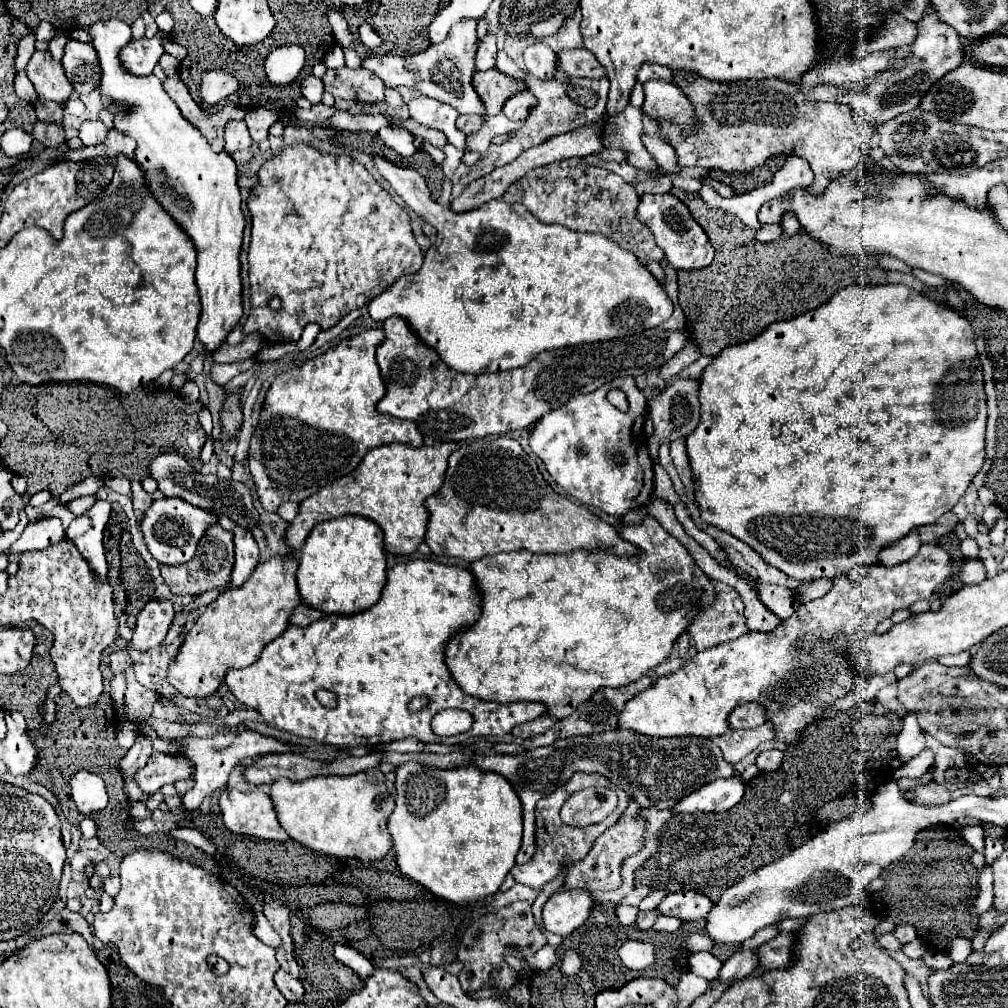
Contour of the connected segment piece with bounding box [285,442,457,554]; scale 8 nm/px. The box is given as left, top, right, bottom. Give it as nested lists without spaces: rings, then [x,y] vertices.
[[[445,442],[445,444],[421,446],[421,448],[413,448],[405,444],[389,444],[371,450],[365,456],[365,462],[361,462],[361,466],[353,470],[353,474],[339,478],[337,482],[325,486],[325,490],[319,490],[317,494],[309,496],[299,504],[299,514],[285,530],[285,544],[291,550],[299,552],[313,526],[325,520],[355,514],[373,520],[383,530],[385,552],[389,554],[415,552],[417,546],[423,542],[429,522],[429,512],[423,506],[423,502],[425,498],[437,494],[437,490],[441,488],[445,462],[453,446],[457,444]]]

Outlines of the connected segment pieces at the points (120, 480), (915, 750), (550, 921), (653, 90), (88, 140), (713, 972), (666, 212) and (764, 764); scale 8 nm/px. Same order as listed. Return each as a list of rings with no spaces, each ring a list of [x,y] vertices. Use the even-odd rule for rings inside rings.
[[[114,477],[114,478],[105,478],[105,484],[111,490],[120,493],[129,495],[131,494],[130,482],[123,477]]]
[[[907,712],[903,718],[903,730],[897,736],[899,760],[905,764],[913,756],[917,756],[923,748],[925,748],[925,736],[917,724],[917,716],[913,716],[913,712]]]
[[[583,890],[555,892],[543,906],[545,928],[559,936],[567,936],[589,918],[591,908],[593,900]]]
[[[649,80],[643,84],[645,88],[645,102],[643,110],[659,120],[659,118],[669,118],[675,124],[679,124],[687,134],[693,130],[695,120],[693,120],[693,106],[691,102],[677,90],[673,82],[665,80]]]
[[[89,120],[89,122],[83,122],[79,126],[79,138],[85,146],[87,144],[101,144],[105,140],[107,132],[109,132],[109,128],[97,120]]]
[[[695,952],[689,956],[689,970],[695,972],[697,976],[703,976],[707,978],[709,982],[719,978],[719,970],[721,970],[721,960],[715,958],[713,954],[701,954],[701,952]]]
[[[643,194],[637,208],[637,218],[653,232],[657,246],[675,270],[703,268],[713,262],[713,246],[709,244],[705,230],[693,220],[689,208],[673,194]]]
[[[767,750],[757,756],[755,764],[759,770],[777,770],[777,766],[781,766],[781,760],[783,760],[781,750]]]

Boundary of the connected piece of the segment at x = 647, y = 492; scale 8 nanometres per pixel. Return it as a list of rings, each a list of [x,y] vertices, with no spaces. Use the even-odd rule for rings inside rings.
[[[615,378],[591,394],[571,398],[561,410],[553,410],[535,424],[529,446],[545,464],[551,478],[573,498],[595,506],[615,518],[629,510],[643,508],[653,494],[653,468],[647,454],[643,422],[647,416],[647,398],[635,386],[633,378]],[[621,388],[627,394],[629,410],[619,412],[607,402],[607,392]],[[613,456],[623,456],[625,464],[613,464]]]

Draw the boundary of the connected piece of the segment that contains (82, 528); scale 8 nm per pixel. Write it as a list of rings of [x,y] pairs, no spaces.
[[[97,500],[87,512],[77,516],[67,528],[67,538],[79,548],[99,582],[107,580],[107,560],[103,550],[103,530],[111,516],[111,504]]]

